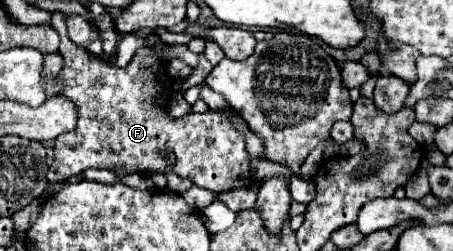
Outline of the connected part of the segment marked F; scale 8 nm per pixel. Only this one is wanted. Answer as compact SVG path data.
M61 31L59 51L63 55L61 77L57 75L57 81L63 85L59 95L75 103L79 117L75 131L55 139L55 161L47 171L49 183L75 177L91 167L125 169L129 175L175 173L215 193L253 183L245 141L219 111L190 113L179 119L169 117L171 75L151 49L137 51L123 69L89 53L73 43L67 31Z

